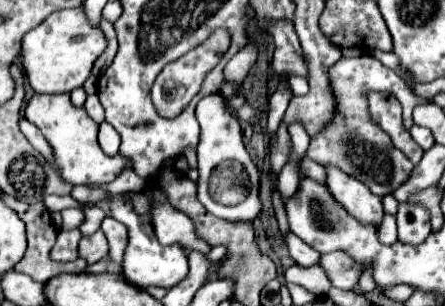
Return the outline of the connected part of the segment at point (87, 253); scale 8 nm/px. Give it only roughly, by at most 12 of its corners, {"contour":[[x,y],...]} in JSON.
{"contour":[[103,231],[83,237],[79,255],[91,265],[109,253]]}

